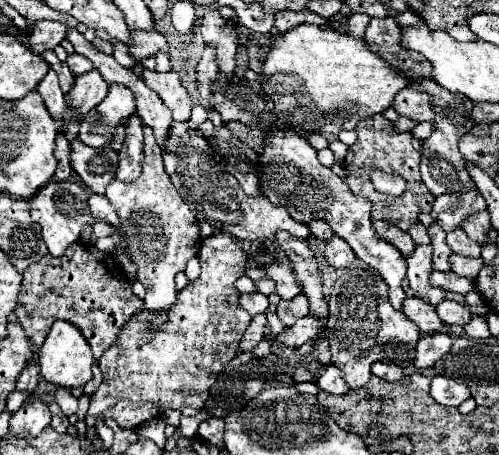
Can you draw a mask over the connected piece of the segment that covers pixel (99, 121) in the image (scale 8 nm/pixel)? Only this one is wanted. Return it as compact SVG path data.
M109 85L107 97L81 121L79 139L89 147L109 147L119 121L135 111L135 95L123 85Z

